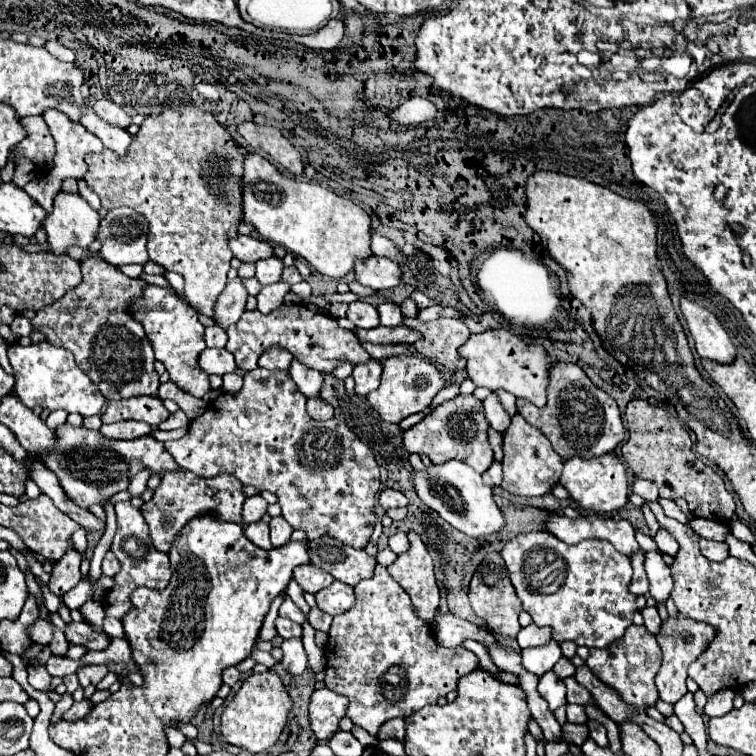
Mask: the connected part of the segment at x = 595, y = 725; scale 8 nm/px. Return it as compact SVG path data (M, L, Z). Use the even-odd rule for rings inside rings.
M589 719L587 721L587 727L589 727L589 737L599 745L599 747L607 747L607 731L605 731L605 727L599 723L599 721L593 721L593 719Z

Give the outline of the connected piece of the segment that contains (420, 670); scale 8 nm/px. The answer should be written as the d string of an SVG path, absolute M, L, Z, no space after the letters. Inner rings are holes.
M383 565L375 567L375 575L371 579L363 579L359 585L355 585L355 597L357 601L347 613L333 617L329 641L325 645L327 657L325 687L345 695L349 699L347 717L351 717L351 721L363 727L369 735L377 737L379 727L385 721L393 717L409 717L417 713L421 707L437 703L437 699L447 695L449 691L455 691L457 681L475 669L477 657L463 647L455 649L441 647L435 641L429 623L415 617L409 595L405 595L405 591L395 579L391 579L387 567Z

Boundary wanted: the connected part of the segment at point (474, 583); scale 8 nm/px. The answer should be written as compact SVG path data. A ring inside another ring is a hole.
M487 553L485 559L481 561L481 565L477 567L473 579L471 579L471 585L469 585L469 601L471 601L471 607L473 611L485 621L485 625L497 633L497 635L509 635L509 637L515 637L521 629L517 617L521 613L521 601L519 597L515 595L515 589L509 581L509 573L507 573L507 567L501 559L499 553Z

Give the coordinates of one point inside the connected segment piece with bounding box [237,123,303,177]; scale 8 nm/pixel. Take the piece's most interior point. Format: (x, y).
(268, 139)

